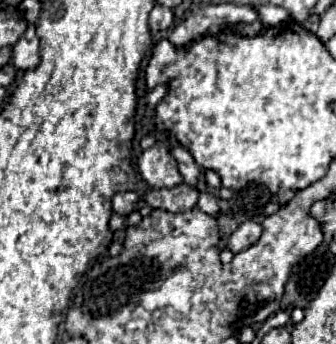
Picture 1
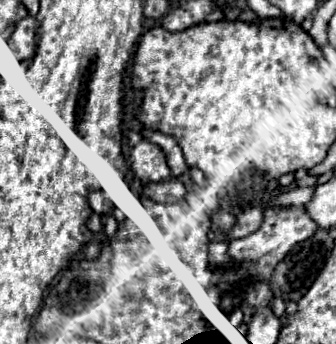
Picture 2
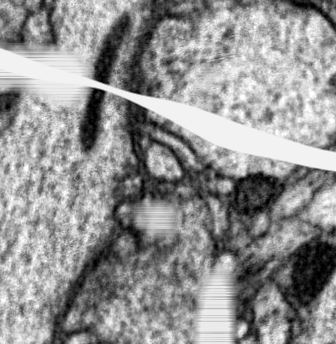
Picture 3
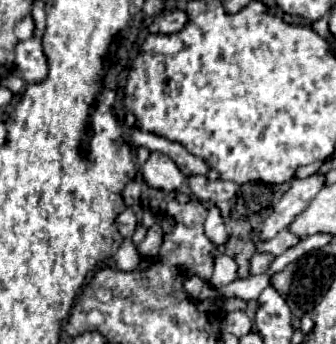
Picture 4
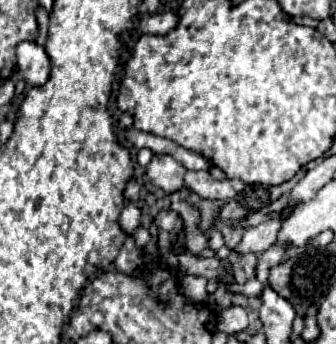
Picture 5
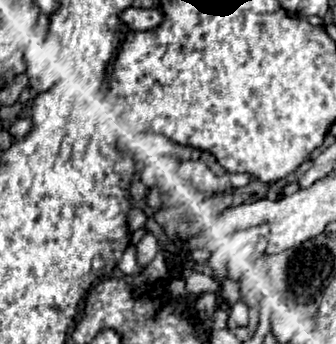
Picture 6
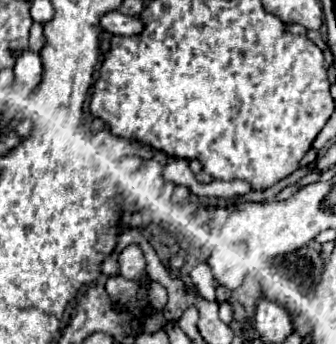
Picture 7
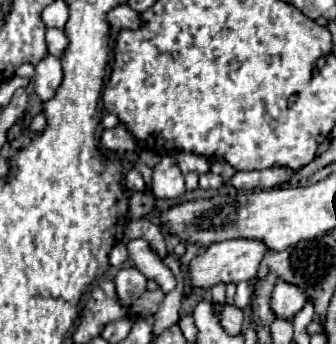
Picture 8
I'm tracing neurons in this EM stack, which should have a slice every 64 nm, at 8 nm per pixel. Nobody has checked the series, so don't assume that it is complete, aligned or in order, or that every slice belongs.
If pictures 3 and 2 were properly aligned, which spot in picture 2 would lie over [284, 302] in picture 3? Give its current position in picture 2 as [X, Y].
[275, 298]

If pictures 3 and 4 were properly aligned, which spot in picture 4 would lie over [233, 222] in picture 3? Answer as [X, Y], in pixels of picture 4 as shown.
[233, 227]

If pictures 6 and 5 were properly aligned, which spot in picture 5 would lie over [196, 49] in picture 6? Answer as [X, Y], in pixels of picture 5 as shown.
[199, 52]

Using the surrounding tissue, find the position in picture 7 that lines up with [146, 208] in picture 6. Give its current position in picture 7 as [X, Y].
[134, 214]

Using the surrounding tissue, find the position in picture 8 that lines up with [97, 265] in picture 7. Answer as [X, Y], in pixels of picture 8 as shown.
[107, 256]

